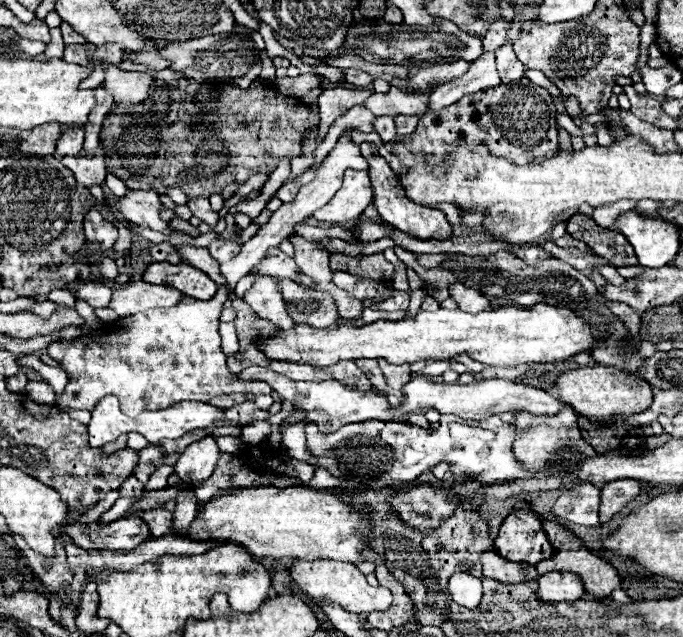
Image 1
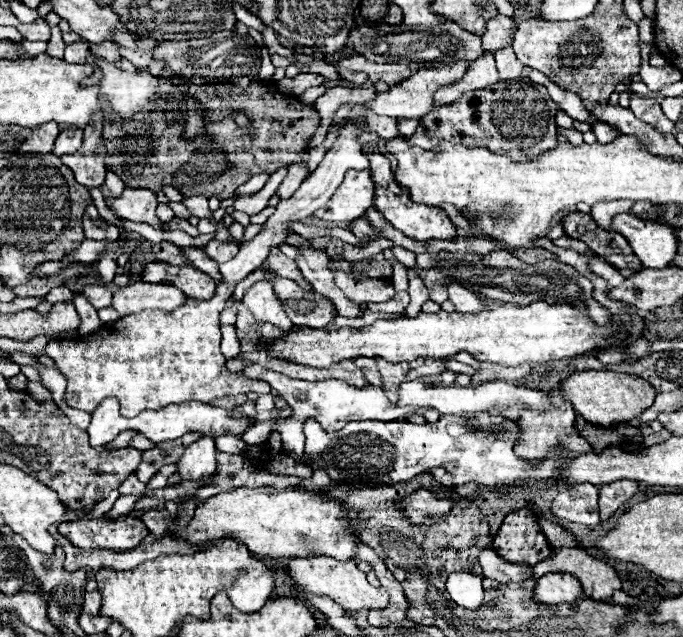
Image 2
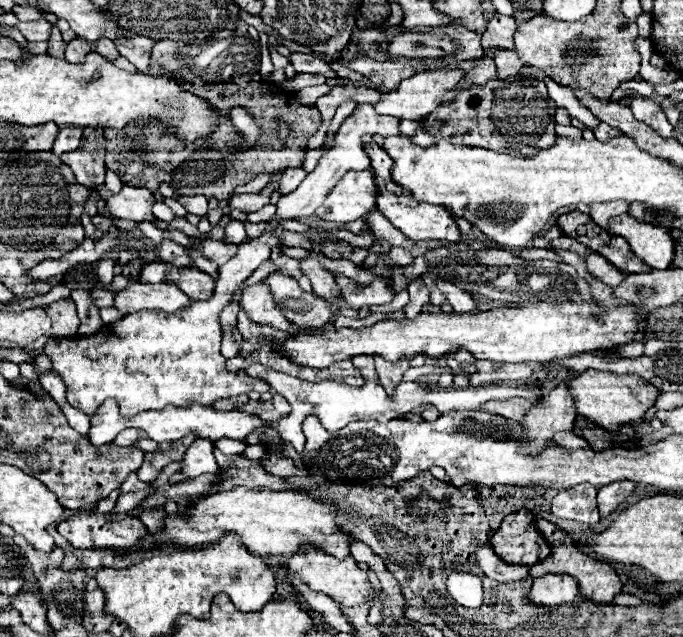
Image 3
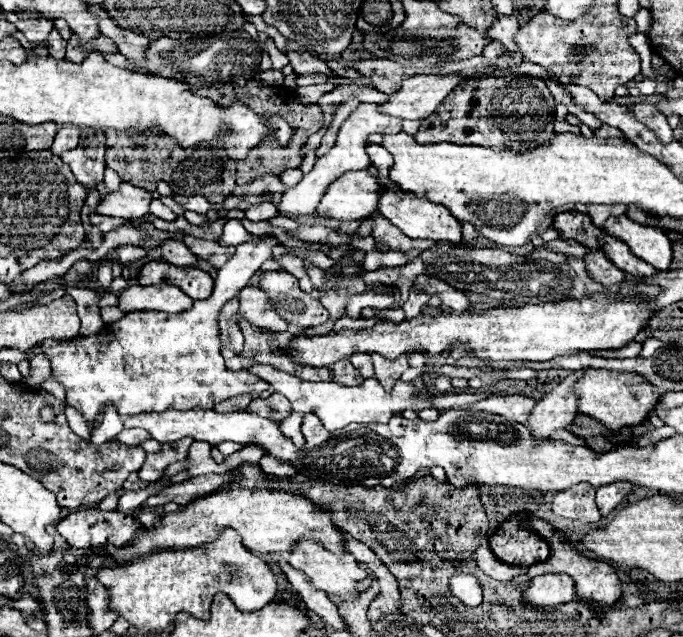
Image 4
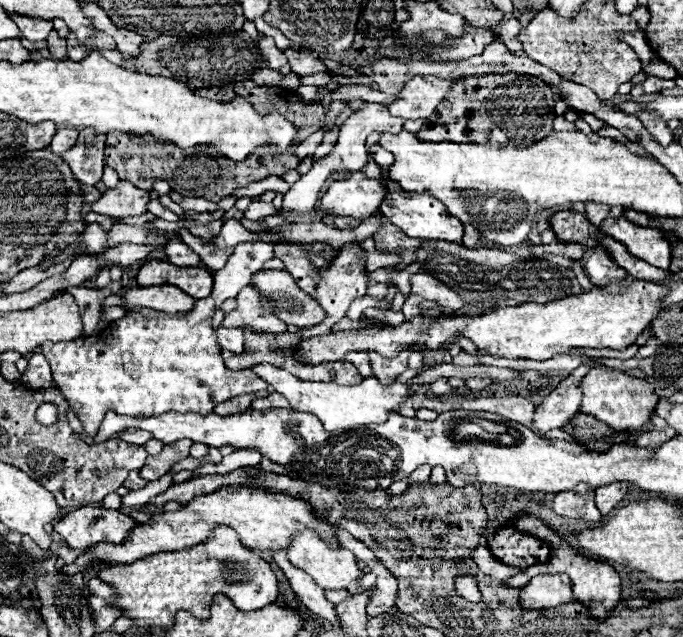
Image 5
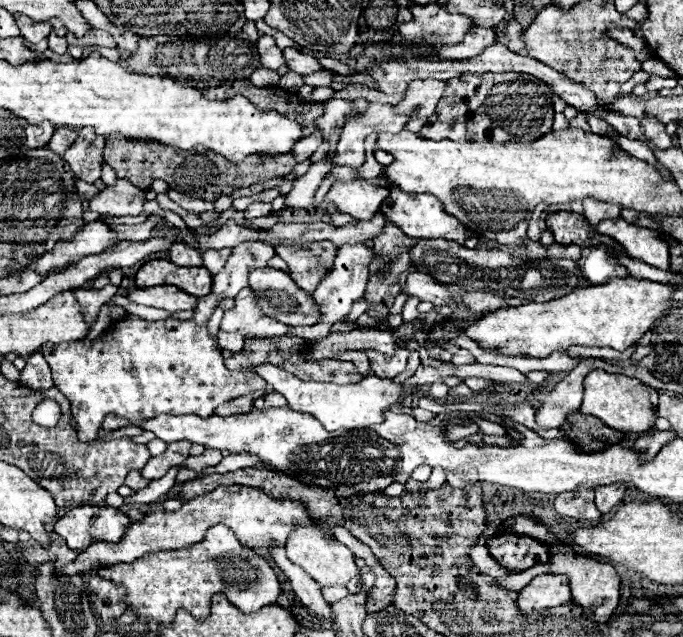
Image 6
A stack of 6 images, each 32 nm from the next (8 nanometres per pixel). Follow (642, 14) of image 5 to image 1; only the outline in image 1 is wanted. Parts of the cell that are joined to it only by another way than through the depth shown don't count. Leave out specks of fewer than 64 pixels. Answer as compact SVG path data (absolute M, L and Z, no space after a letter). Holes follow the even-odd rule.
M646 22L646 24L642 26L642 30L640 30L640 40L642 40L640 48L648 50L648 46L656 42L656 26L654 26L654 24L648 24L648 22Z

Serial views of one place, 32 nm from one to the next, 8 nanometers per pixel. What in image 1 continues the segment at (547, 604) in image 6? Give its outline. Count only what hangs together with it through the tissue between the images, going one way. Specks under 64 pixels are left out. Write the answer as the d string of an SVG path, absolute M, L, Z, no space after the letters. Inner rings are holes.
M554 570L538 578L538 598L544 602L574 602L584 594L584 584L576 574Z

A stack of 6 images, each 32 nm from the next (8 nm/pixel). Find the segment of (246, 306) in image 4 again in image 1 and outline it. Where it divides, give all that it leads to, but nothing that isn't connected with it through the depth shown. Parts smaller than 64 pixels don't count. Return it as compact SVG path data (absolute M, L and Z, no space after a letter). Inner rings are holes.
M260 276L252 288L244 294L244 302L258 314L258 318L270 320L278 328L292 328L294 322L286 312L286 302L278 290L278 278Z

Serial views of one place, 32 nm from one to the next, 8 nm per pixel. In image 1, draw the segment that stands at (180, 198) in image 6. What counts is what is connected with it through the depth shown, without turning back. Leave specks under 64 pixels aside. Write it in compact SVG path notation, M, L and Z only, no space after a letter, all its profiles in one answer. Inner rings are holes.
M194 198L194 200L188 202L188 208L192 210L192 214L194 214L196 218L200 218L202 222L206 222L208 226L216 226L216 222L218 222L218 212L214 212L214 210L210 208L208 198Z

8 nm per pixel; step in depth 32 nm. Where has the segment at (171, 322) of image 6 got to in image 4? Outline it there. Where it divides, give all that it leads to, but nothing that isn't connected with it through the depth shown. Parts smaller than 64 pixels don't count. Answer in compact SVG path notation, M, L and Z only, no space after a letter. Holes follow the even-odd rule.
M268 234L258 238L256 242L252 240L252 242L244 242L236 246L238 248L236 254L222 268L218 268L212 296L206 300L194 302L192 310L184 310L180 314L160 314L152 310L130 312L122 320L106 324L94 336L80 336L80 338L74 338L72 342L44 342L42 352L52 362L52 374L62 382L66 390L66 402L74 406L78 412L82 412L86 420L92 424L108 402L112 402L120 414L134 416L142 412L164 412L166 408L210 410L216 402L222 402L240 394L268 390L268 382L260 380L258 376L252 376L248 370L242 370L242 372L226 370L224 358L220 354L218 312L228 300L232 300L248 284L248 280L262 266L262 262L272 258L272 246L278 246L278 240Z

